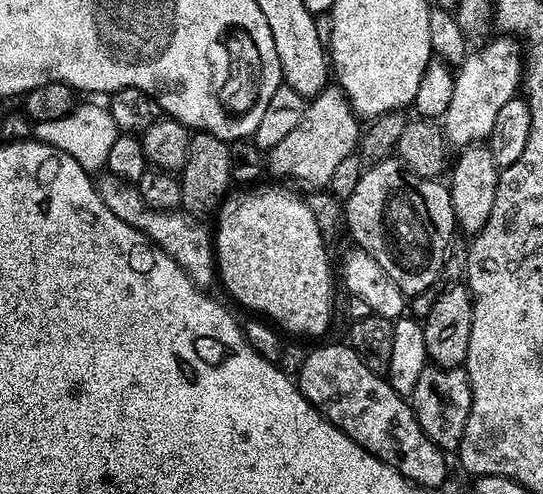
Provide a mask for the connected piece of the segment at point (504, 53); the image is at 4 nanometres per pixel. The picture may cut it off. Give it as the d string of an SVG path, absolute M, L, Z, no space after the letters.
M500 36L485 50L469 53L464 65L459 67L454 100L450 104L450 112L442 119L449 147L467 148L487 143L494 132L498 112L521 93L526 62L523 57L520 59L520 50L515 44L511 37Z

